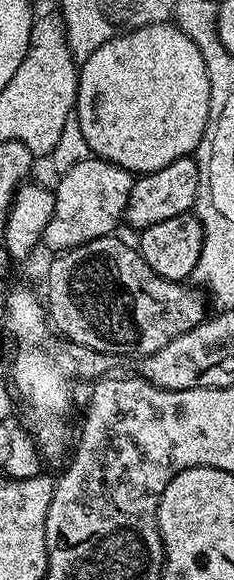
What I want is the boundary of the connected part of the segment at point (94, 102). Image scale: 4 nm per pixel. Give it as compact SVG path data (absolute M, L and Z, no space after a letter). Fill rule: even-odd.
M170 21L158 22L157 24L142 26L136 30L128 30L126 34L118 34L113 40L101 44L101 48L97 48L97 52L93 52L93 56L89 56L89 60L81 63L78 67L78 73L79 90L76 92L73 114L79 119L81 136L85 136L85 144L88 145L90 153L94 157L117 164L121 168L130 170L132 175L138 176L157 172L157 168L165 168L165 164L173 164L173 160L194 155L195 151L198 150L209 120L209 104L211 103L209 72L205 68L205 60L197 48L197 44L193 44L193 40L189 40L189 36L185 36L185 32L178 26Z

